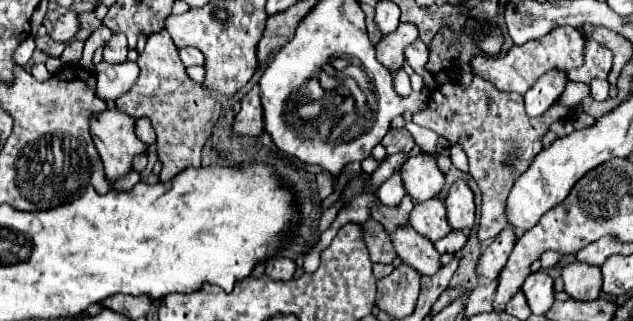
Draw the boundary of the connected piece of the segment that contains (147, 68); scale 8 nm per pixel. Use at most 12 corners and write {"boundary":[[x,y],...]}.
{"boundary":[[166,29],[116,107],[156,131],[160,181],[200,167],[222,105]]}

